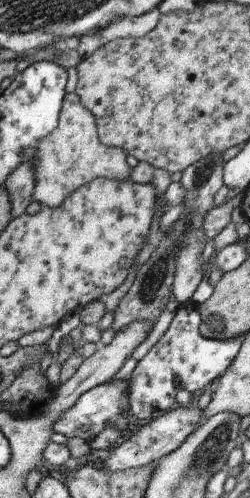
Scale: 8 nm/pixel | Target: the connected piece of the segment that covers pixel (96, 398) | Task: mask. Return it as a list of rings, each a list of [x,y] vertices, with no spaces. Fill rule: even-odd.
[[[132,378],[128,380],[126,382],[126,380],[112,379],[110,382],[104,382],[88,392],[84,392],[70,410],[66,410],[64,414],[60,414],[60,418],[56,418],[56,424],[52,430],[62,433],[68,438],[82,438],[88,443],[94,440],[108,424],[112,424],[114,428],[118,428],[120,433],[123,433],[129,425],[126,422],[126,416],[128,416],[129,409],[128,390],[130,390]]]

